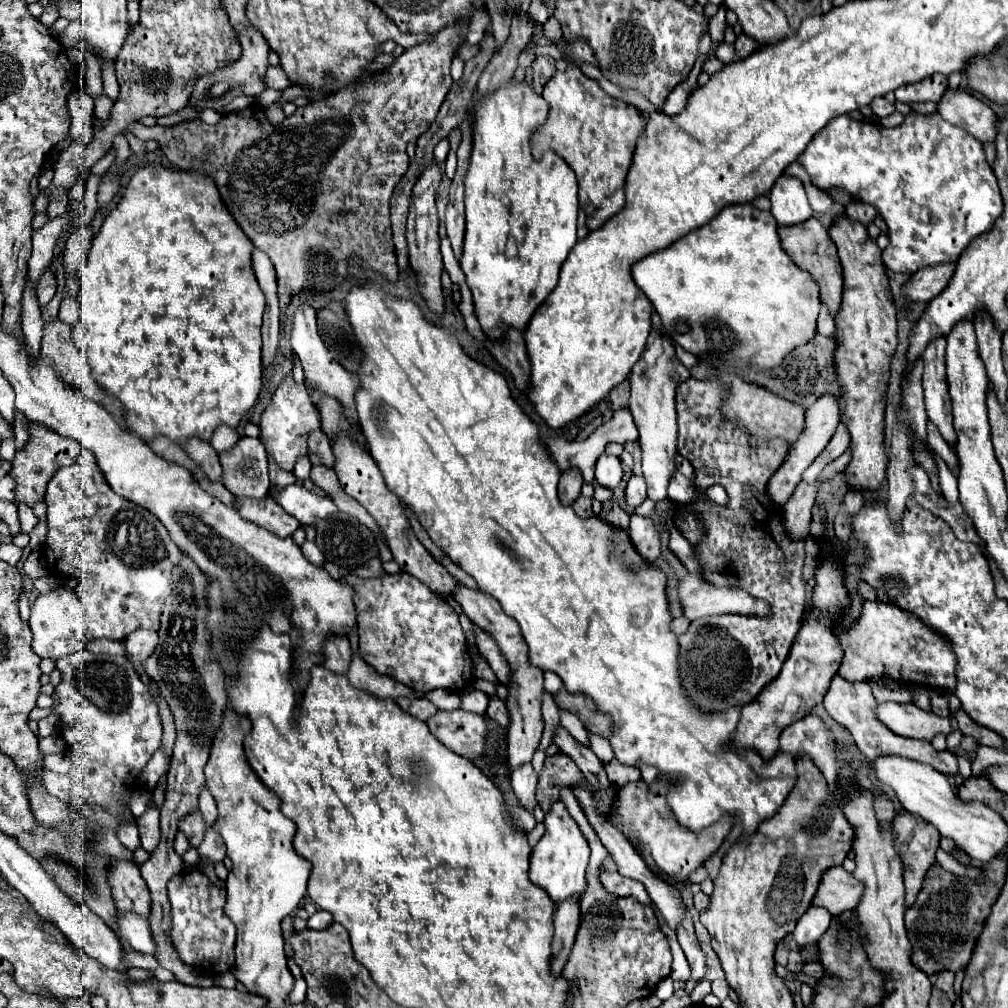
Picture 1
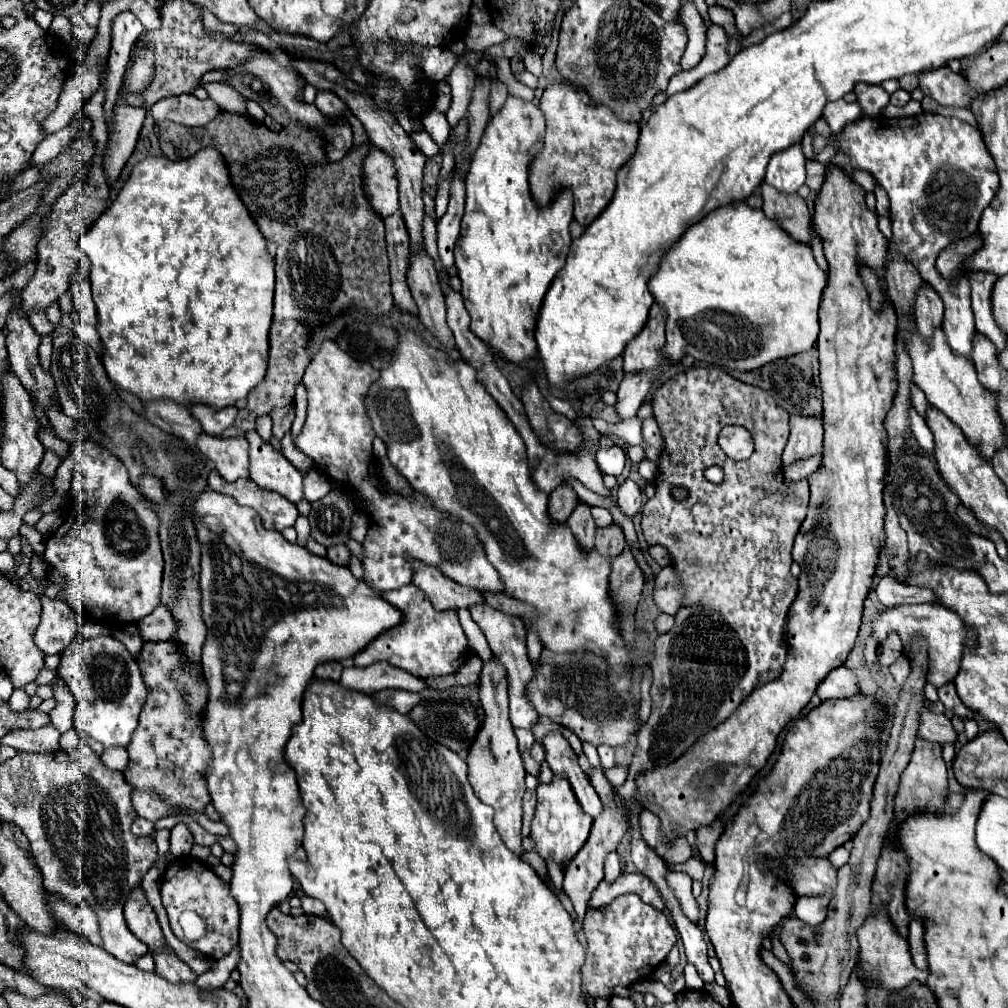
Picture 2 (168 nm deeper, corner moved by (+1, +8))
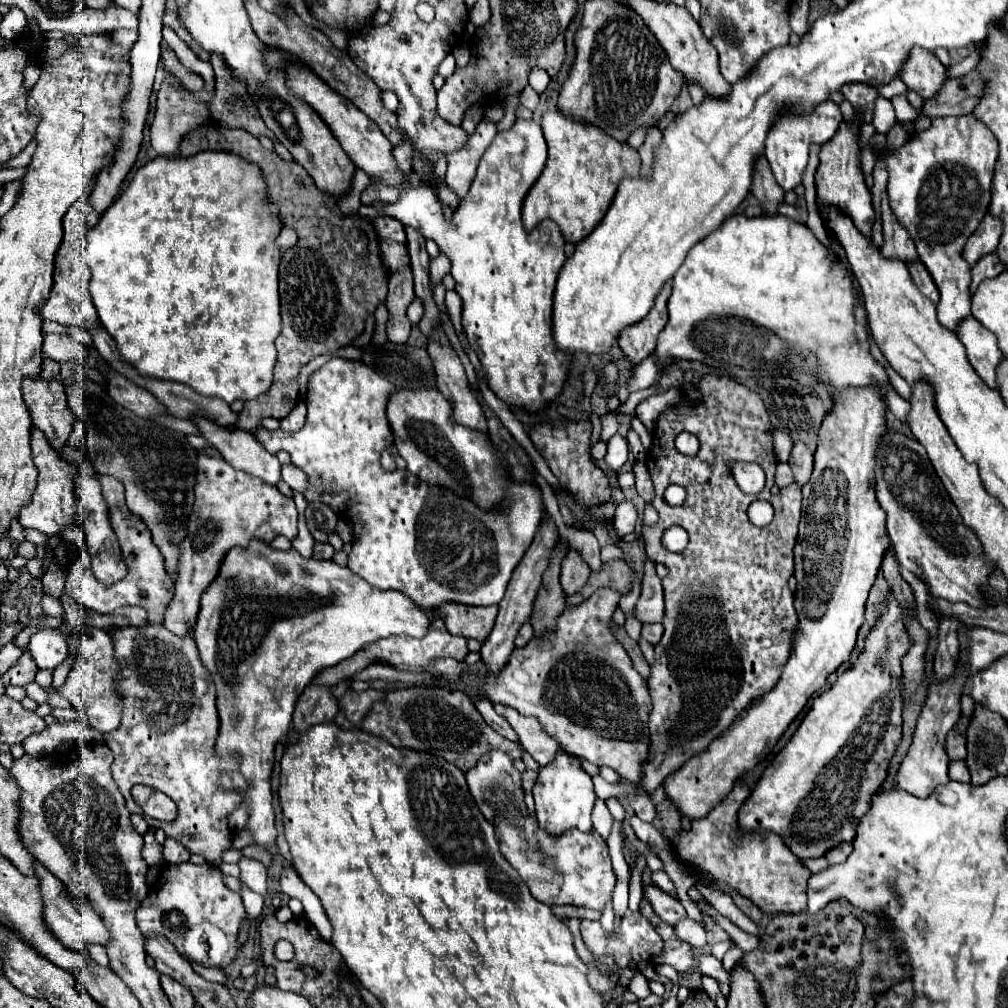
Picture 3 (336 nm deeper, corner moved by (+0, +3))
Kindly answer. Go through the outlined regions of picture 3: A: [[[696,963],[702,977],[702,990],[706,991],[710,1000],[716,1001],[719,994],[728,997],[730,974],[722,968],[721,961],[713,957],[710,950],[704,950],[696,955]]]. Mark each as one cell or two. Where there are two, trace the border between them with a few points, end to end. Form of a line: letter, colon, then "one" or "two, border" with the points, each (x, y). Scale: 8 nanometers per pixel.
A: two, border (701, 976), (703, 974), (711, 976), (719, 986), (718, 988), (721, 993)

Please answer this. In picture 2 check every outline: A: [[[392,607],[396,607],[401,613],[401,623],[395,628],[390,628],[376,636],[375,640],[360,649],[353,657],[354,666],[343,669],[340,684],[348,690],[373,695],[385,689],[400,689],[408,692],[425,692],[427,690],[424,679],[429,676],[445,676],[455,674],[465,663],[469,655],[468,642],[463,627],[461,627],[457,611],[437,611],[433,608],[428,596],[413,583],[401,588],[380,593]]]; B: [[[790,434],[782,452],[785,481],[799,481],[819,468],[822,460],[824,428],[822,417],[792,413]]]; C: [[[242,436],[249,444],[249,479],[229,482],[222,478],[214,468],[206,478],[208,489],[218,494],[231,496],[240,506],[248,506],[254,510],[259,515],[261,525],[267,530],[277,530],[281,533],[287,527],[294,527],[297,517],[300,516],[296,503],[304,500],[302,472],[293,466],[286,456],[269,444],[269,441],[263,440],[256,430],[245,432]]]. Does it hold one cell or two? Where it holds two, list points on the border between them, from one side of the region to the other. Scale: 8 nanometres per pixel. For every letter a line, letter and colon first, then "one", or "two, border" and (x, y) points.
A: two, border (354, 666), (364, 666), (382, 661), (401, 667), (412, 675), (423, 679)
B: two, border (821, 453), (819, 452), (805, 459), (799, 459), (783, 468)
C: two, border (249, 479), (252, 479), (260, 487), (277, 491), (295, 503)

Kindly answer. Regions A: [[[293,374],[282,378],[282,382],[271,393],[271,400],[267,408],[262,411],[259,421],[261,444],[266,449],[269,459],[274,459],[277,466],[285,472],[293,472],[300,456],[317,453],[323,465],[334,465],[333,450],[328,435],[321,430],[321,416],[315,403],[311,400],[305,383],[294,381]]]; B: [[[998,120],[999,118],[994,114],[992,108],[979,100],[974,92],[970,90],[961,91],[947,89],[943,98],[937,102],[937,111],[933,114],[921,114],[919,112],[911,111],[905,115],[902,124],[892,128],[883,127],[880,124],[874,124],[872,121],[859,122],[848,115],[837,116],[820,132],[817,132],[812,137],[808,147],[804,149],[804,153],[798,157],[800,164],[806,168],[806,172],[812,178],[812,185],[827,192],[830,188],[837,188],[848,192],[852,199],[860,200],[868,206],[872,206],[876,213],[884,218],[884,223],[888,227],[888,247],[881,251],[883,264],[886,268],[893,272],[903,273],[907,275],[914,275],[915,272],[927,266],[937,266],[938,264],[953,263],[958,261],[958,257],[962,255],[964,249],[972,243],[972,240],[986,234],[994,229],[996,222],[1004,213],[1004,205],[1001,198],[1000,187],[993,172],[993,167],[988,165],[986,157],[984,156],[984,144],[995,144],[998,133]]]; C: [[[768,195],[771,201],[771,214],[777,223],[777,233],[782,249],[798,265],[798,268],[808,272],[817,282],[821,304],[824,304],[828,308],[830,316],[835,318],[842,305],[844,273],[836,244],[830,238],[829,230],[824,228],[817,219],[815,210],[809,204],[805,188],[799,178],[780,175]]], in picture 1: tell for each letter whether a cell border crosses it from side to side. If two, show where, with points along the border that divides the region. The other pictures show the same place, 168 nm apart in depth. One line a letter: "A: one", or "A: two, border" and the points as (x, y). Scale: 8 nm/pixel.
A: two, border (320, 429), (314, 430), (308, 437), (307, 445), (309, 452)
B: two, border (936, 111), (949, 123), (961, 127), (983, 144)
C: two, border (815, 216), (794, 225), (777, 227)

